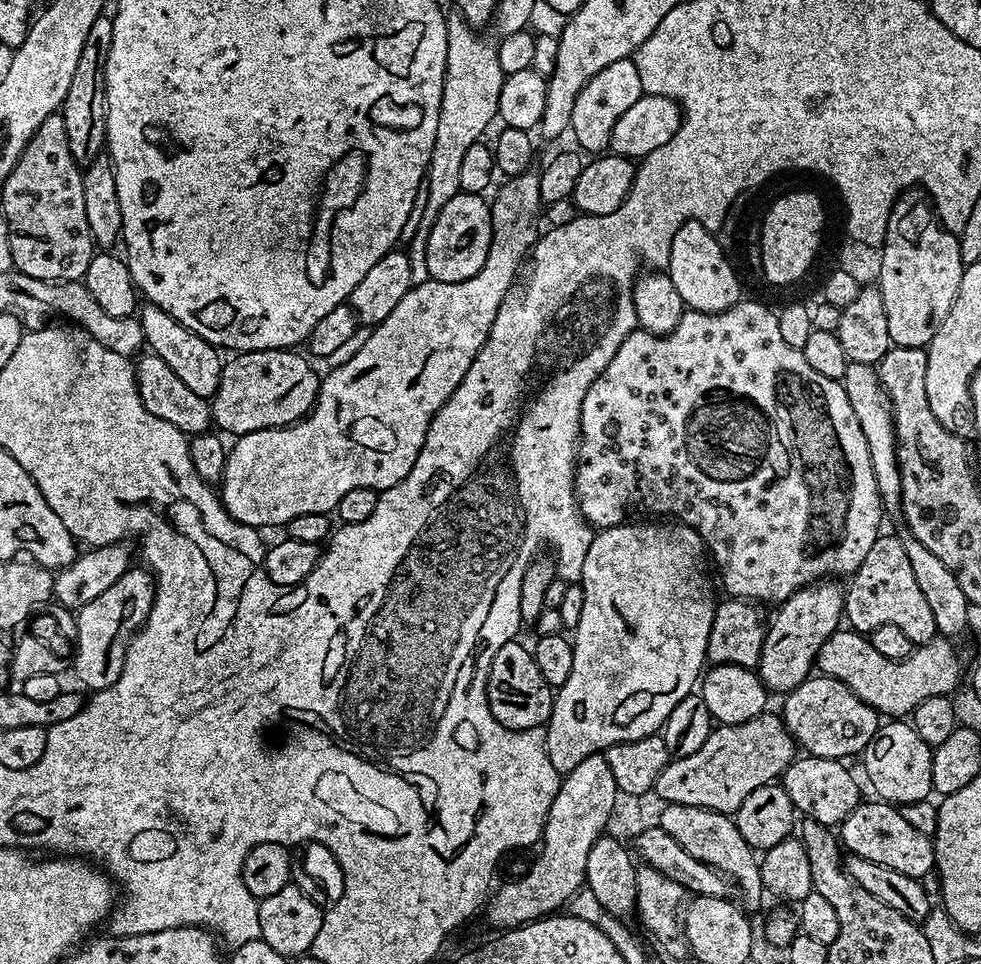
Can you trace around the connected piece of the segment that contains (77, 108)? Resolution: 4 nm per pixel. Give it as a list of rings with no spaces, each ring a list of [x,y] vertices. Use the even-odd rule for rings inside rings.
[[[101,14],[94,18],[90,30],[86,33],[86,42],[82,42],[82,54],[78,57],[78,67],[74,69],[74,78],[70,90],[66,90],[62,115],[66,122],[66,136],[70,138],[70,150],[77,164],[86,166],[101,155],[106,146],[108,131],[108,95],[106,94],[106,58],[110,54],[110,42],[114,42],[112,16]]]

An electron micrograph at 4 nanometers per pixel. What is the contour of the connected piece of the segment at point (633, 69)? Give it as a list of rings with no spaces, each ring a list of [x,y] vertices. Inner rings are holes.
[[[635,59],[615,60],[610,62],[590,82],[582,86],[578,98],[574,98],[574,114],[570,125],[571,135],[576,135],[576,140],[581,144],[579,147],[588,154],[600,154],[608,148],[610,134],[614,134],[614,125],[618,123],[618,118],[638,102],[640,96],[645,95],[644,80],[638,78],[638,66]]]

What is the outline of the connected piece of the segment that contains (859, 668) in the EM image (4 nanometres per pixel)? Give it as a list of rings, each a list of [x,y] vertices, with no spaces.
[[[855,630],[844,631],[836,631],[817,654],[816,664],[819,671],[825,676],[832,676],[846,686],[850,686],[850,690],[854,690],[854,694],[858,694],[862,702],[876,709],[881,717],[904,718],[912,714],[915,708],[928,698],[954,693],[956,683],[960,680],[960,660],[956,657],[956,648],[952,645],[955,643],[951,639],[933,638],[930,642],[919,645],[905,660],[891,660],[890,657],[878,654],[878,650],[874,650],[871,639],[867,635]]]

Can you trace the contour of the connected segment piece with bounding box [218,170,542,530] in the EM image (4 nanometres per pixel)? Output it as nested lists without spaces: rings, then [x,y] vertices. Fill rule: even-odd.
[[[529,170],[521,173],[520,176],[505,179],[503,182],[505,184],[500,189],[498,189],[499,187],[495,189],[495,192],[497,191],[496,197],[491,197],[490,200],[492,245],[486,254],[486,262],[482,266],[482,270],[478,270],[478,274],[474,274],[462,282],[442,282],[441,280],[424,278],[421,284],[420,281],[413,283],[412,289],[406,294],[406,298],[402,298],[402,302],[398,302],[398,306],[394,306],[394,310],[390,310],[390,314],[381,324],[375,325],[369,331],[372,333],[365,338],[364,345],[345,364],[338,365],[328,377],[325,375],[321,379],[320,389],[316,395],[316,405],[313,406],[307,416],[303,416],[302,419],[294,421],[293,424],[286,424],[281,428],[262,428],[247,432],[244,436],[235,437],[234,443],[236,445],[231,445],[228,448],[224,479],[218,485],[218,495],[223,506],[235,520],[257,530],[265,530],[264,528],[270,527],[271,524],[286,526],[294,518],[298,518],[298,514],[331,513],[338,506],[342,494],[347,494],[350,490],[355,488],[374,488],[377,490],[392,488],[398,482],[402,482],[402,478],[406,478],[406,474],[410,474],[410,470],[426,442],[426,434],[430,430],[434,414],[448,401],[450,394],[458,388],[462,378],[470,370],[470,366],[476,361],[476,356],[482,350],[482,346],[494,326],[494,318],[500,312],[502,302],[513,291],[512,279],[515,278],[520,263],[523,260],[525,263],[530,250],[536,247],[538,239],[536,215],[539,214],[540,208],[542,209],[539,175],[535,171]]]

